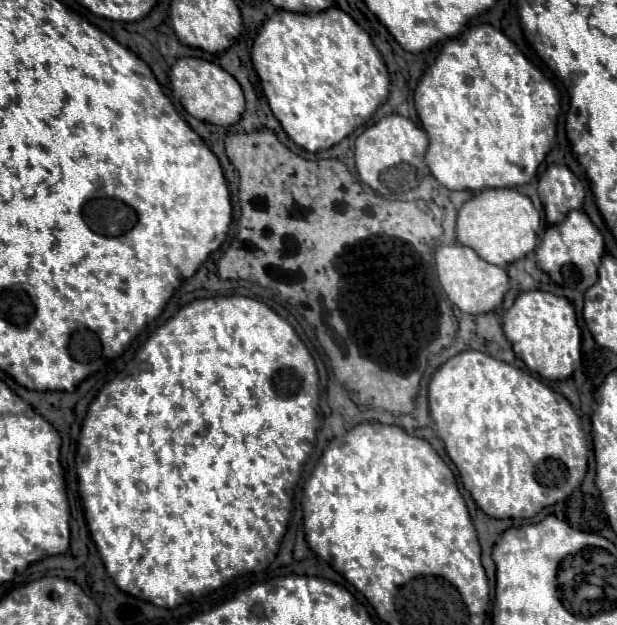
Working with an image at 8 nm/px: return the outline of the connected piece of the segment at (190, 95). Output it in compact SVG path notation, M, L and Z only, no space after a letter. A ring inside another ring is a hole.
M193 56L179 58L169 72L169 80L171 80L173 96L197 120L205 120L219 126L231 126L241 118L245 110L245 98L239 82L225 68L205 58L193 58Z

